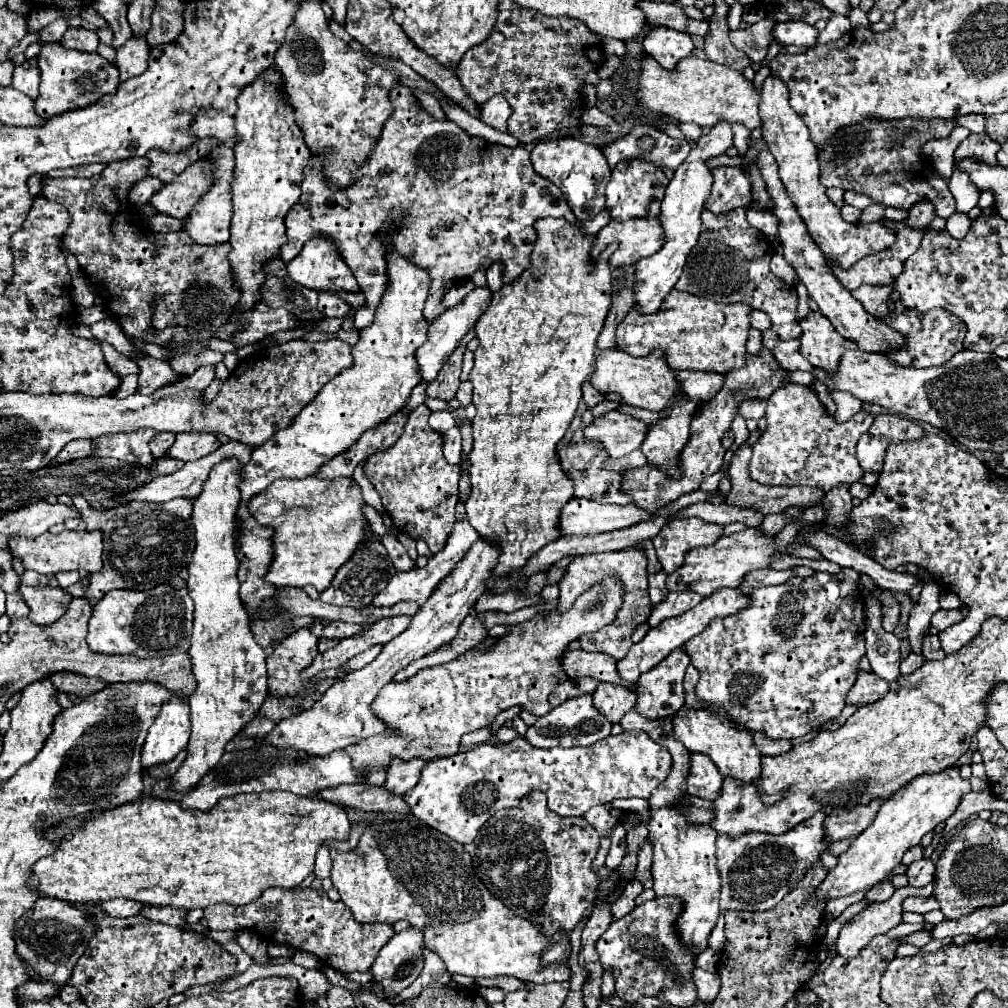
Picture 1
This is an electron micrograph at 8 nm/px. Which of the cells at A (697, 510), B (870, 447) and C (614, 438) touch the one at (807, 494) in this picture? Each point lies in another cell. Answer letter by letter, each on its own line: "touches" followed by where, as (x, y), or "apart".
A: touches (745, 506)
B: apart
C: apart

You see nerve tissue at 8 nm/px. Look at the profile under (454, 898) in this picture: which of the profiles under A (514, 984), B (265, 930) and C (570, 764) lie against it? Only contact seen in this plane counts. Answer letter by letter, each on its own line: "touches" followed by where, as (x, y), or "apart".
A: touches (503, 975)
B: touches (360, 921)
C: touches (437, 829)

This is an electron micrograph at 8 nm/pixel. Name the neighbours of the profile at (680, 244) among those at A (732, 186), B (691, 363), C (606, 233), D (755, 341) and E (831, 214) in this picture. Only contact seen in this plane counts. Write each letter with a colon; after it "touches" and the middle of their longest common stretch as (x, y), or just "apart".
A: touches (710, 188)
B: touches (659, 308)
C: touches (660, 245)
D: apart
E: apart

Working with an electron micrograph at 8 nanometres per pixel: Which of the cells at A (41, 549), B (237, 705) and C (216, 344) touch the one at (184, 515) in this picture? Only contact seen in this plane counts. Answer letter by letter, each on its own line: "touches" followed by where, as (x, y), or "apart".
A: touches (101, 552)
B: touches (194, 533)
C: apart

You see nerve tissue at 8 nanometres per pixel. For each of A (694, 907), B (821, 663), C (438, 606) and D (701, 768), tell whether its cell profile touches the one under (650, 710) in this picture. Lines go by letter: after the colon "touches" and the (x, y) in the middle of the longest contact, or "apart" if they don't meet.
A: touches (650, 717)
B: touches (687, 655)
C: apart
D: apart

